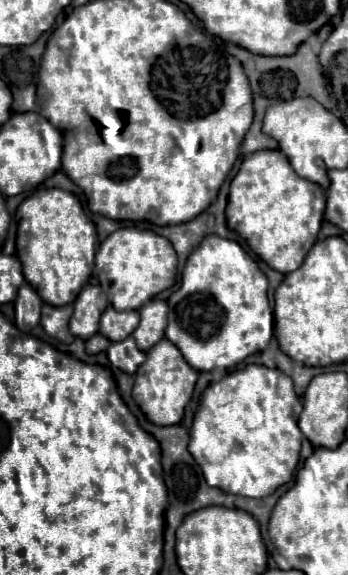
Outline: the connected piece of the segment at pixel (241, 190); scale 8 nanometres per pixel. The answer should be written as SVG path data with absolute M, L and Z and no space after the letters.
M256 151L244 157L240 171L230 183L226 221L268 267L290 273L302 265L306 253L316 243L324 207L324 189L298 177L284 153Z

